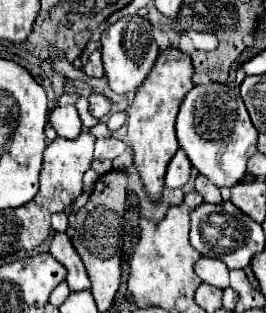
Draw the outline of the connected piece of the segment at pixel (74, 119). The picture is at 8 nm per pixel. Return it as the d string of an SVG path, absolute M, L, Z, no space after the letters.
M59 106L59 108L55 108L53 112L51 112L51 124L53 124L53 128L55 128L55 132L61 136L61 138L65 138L65 140L75 140L79 134L81 134L81 130L83 130L83 126L81 126L81 118L79 118L79 112L77 112L77 108L75 106Z

